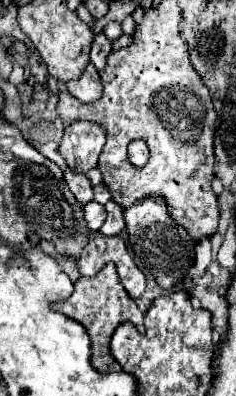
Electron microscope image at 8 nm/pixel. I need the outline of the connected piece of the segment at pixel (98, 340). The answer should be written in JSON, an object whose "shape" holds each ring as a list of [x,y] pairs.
{"shape":[[[107,264],[99,274],[91,276],[91,278],[81,276],[75,282],[73,294],[67,300],[63,300],[63,302],[53,304],[51,308],[57,310],[57,312],[63,312],[65,316],[69,316],[69,318],[73,318],[77,322],[81,322],[87,328],[87,332],[91,336],[91,344],[93,344],[93,362],[95,362],[95,368],[103,370],[103,372],[119,372],[121,370],[119,362],[113,358],[111,348],[109,348],[111,336],[113,336],[115,328],[121,322],[131,322],[141,334],[145,334],[146,331],[143,325],[144,314],[136,303],[129,298],[127,290],[121,286],[121,280],[117,276],[115,264]]]}

